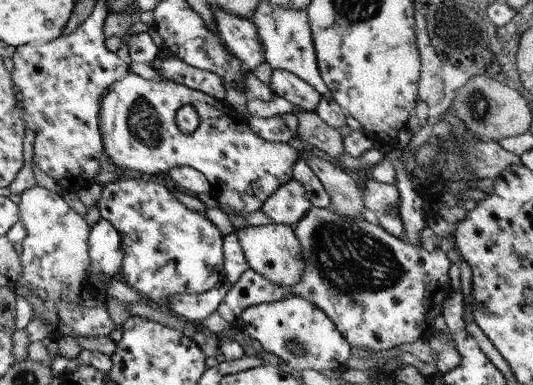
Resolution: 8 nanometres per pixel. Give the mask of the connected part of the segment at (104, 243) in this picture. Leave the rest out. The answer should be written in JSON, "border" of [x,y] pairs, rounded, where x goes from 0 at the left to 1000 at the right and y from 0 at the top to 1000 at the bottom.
{"border":[[[188,566],[167,590],[163,657],[171,706],[189,706],[206,725],[221,719],[231,668],[227,618],[201,571]]]}

